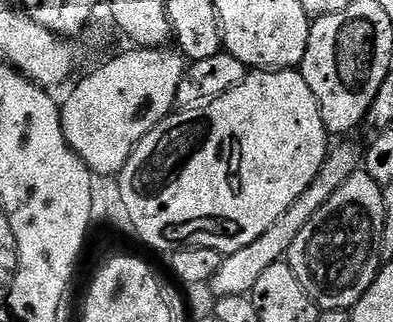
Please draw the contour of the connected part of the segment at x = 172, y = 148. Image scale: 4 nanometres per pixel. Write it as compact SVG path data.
M292 69L247 72L245 79L235 89L220 95L220 99L208 103L202 109L187 113L181 111L171 113L132 151L128 163L123 167L117 180L120 195L123 196L124 204L131 216L137 240L140 239L144 244L159 249L163 255L169 255L175 249L195 249L196 247L208 247L225 255L240 251L240 247L248 247L248 243L252 243L252 239L260 239L260 235L264 235L264 231L268 231L268 227L272 227L272 223L276 223L276 219L280 219L280 215L284 215L284 211L288 211L288 207L292 207L292 203L296 203L296 199L304 195L312 179L316 179L320 167L326 161L328 152L326 140L328 140L328 134L324 127L324 119L320 115L318 100L316 95L312 95L301 72Z

